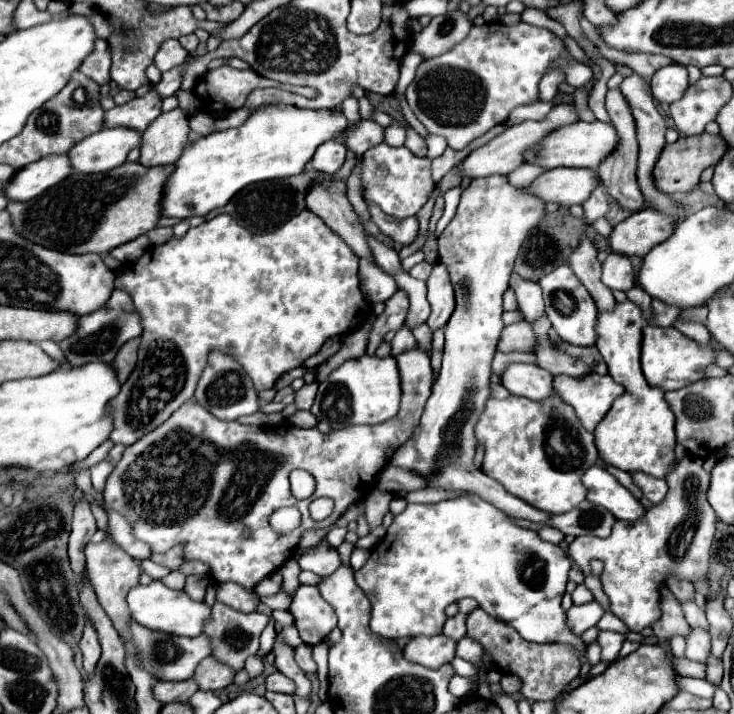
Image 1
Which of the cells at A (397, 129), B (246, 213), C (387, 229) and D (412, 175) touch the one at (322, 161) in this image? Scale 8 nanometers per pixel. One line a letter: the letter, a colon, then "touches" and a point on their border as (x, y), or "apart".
A: apart
B: touches (336, 171)
C: apart
D: apart

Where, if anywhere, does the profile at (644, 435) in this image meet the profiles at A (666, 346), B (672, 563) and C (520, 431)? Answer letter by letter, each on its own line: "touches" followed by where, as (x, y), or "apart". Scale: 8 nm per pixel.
A: touches (658, 388)
B: touches (669, 468)
C: touches (595, 444)

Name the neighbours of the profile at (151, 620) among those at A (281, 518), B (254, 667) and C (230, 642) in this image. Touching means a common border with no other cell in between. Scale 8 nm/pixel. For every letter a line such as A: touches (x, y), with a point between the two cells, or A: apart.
A: apart
B: apart
C: touches (208, 621)

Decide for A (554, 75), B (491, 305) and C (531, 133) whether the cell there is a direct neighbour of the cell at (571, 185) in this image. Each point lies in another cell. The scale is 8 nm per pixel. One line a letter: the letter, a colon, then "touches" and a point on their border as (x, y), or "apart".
A: apart
B: touches (534, 195)
C: apart

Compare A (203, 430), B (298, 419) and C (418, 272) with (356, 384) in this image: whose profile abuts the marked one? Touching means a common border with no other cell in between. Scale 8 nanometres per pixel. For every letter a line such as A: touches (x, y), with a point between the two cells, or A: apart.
A: touches (393, 416)
B: touches (314, 415)
C: apart

